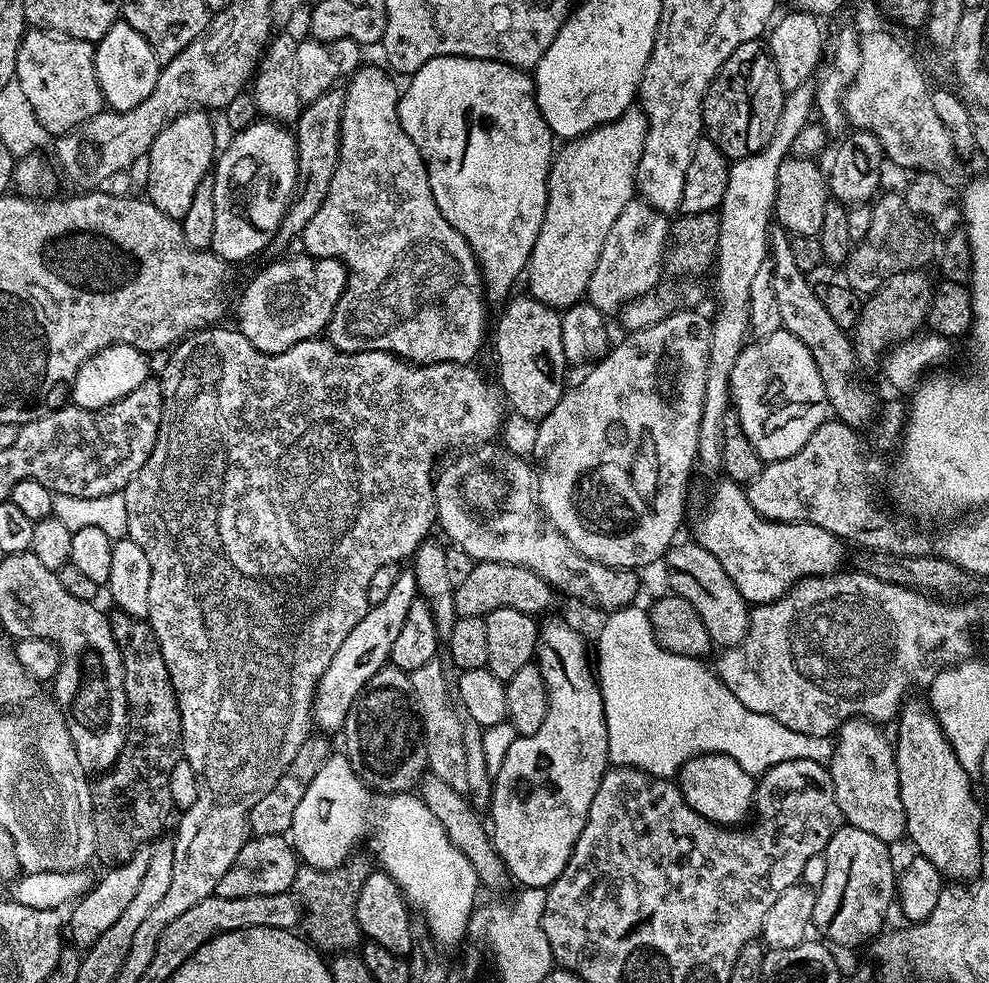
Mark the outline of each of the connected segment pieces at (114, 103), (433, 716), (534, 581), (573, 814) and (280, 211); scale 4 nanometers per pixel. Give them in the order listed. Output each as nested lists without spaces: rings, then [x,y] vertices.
[[[117,22],[95,45],[96,77],[104,95],[104,103],[113,112],[125,112],[141,104],[154,90],[162,65],[154,58],[154,50],[129,24]]]
[[[437,658],[426,662],[423,666],[418,666],[418,670],[414,670],[410,673],[412,677],[412,689],[416,695],[416,705],[420,708],[420,721],[424,727],[424,745],[428,751],[429,769],[431,769],[435,775],[440,776],[442,782],[446,782],[446,786],[450,786],[459,792],[467,793],[466,749],[463,741],[466,720],[462,715],[461,709],[458,707],[457,701],[454,699],[454,688],[450,683],[450,676],[448,680],[448,672],[444,669],[442,660],[443,659]]]
[[[510,562],[476,563],[474,570],[461,584],[455,585],[457,616],[489,616],[494,610],[513,608],[522,610],[527,616],[536,618],[547,613],[558,599],[557,593],[541,576],[526,566],[514,566]]]
[[[545,615],[539,621],[541,638],[535,655],[548,691],[546,718],[542,718],[542,726],[538,726],[534,734],[517,736],[514,746],[510,746],[506,762],[502,762],[503,769],[494,777],[490,803],[492,845],[507,866],[511,879],[521,880],[519,883],[525,888],[547,889],[560,877],[560,872],[566,870],[566,862],[584,829],[584,817],[590,814],[592,794],[598,790],[600,777],[610,767],[606,714],[600,702],[600,681],[596,679],[593,661],[589,659],[589,645],[588,648],[584,645],[578,629],[552,615]]]
[[[261,119],[248,128],[235,133],[228,149],[219,153],[214,164],[214,204],[216,205],[216,239],[214,251],[225,258],[232,256],[252,256],[256,248],[267,249],[272,243],[272,235],[278,230],[288,205],[296,190],[296,138],[288,132],[283,123]]]

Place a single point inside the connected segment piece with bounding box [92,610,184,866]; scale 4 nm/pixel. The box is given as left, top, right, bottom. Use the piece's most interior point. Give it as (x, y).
(130, 804)

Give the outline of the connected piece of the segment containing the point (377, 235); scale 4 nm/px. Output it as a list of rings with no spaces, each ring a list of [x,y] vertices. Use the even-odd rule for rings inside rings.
[[[365,63],[352,73],[343,89],[344,109],[340,123],[338,166],[334,170],[334,178],[330,180],[330,190],[322,206],[318,206],[318,214],[310,218],[302,237],[303,251],[307,255],[317,258],[339,258],[348,269],[348,284],[344,288],[344,293],[338,298],[338,306],[334,306],[334,314],[328,323],[326,336],[335,348],[341,348],[343,352],[391,352],[401,360],[411,360],[413,364],[467,364],[475,361],[475,356],[479,354],[480,347],[484,344],[484,331],[487,328],[489,331],[490,328],[484,277],[480,275],[480,266],[476,263],[476,255],[473,254],[470,245],[462,238],[462,234],[458,234],[458,230],[454,230],[454,226],[450,226],[450,222],[446,222],[442,210],[438,210],[434,202],[434,194],[430,190],[428,171],[422,154],[418,146],[414,146],[410,134],[402,130],[401,89],[399,87],[396,89],[396,84],[391,80],[393,77],[387,67],[379,68],[376,64],[367,64]]]

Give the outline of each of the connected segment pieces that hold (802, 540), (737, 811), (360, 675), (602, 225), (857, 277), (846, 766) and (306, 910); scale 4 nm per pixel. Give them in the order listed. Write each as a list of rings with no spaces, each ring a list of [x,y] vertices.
[[[727,478],[721,480],[716,497],[708,504],[708,513],[696,528],[694,540],[722,562],[722,570],[730,574],[749,605],[774,602],[798,581],[808,576],[831,576],[843,565],[840,563],[844,560],[845,545],[833,532],[813,524],[767,520],[750,506],[747,491],[741,485]]]
[[[702,754],[688,760],[680,767],[678,773],[678,787],[680,793],[684,795],[684,800],[698,814],[702,814],[704,818],[715,824],[725,826],[740,826],[745,823],[744,819],[749,819],[750,813],[754,808],[754,797],[758,792],[757,781],[746,770],[742,770],[742,766],[738,766],[738,762],[734,762],[734,758],[730,758],[726,754]]]
[[[402,570],[398,574],[398,582],[394,582],[394,590],[382,598],[380,604],[373,604],[365,616],[350,630],[346,636],[346,642],[338,648],[338,654],[326,668],[326,674],[322,676],[316,687],[316,697],[312,703],[312,722],[321,733],[339,733],[343,729],[348,711],[358,694],[382,670],[390,660],[394,638],[402,631],[402,622],[406,622],[406,614],[410,611],[410,602],[418,599],[415,574],[412,570]]]
[[[633,106],[620,115],[620,119],[598,126],[576,140],[569,140],[564,149],[555,153],[552,168],[548,171],[548,191],[544,197],[542,226],[536,232],[536,241],[530,249],[526,265],[527,291],[535,300],[557,310],[569,308],[587,293],[590,274],[598,266],[598,254],[602,254],[602,242],[610,234],[610,226],[622,214],[622,210],[637,195],[636,167],[642,158],[642,146],[646,146],[648,119],[643,108]]]
[[[885,191],[872,204],[870,230],[866,230],[846,261],[848,284],[861,294],[877,292],[885,282],[894,278],[894,274],[927,269],[937,252],[938,240],[932,225],[912,212],[907,199],[899,191]]]
[[[863,718],[841,724],[834,740],[830,771],[841,817],[851,827],[866,830],[866,834],[874,834],[874,838],[892,846],[895,840],[905,839],[906,810],[902,810],[893,741],[876,728],[879,727],[873,721]]]
[[[359,854],[349,856],[337,868],[297,867],[294,891],[300,898],[303,935],[313,948],[324,954],[348,954],[361,947],[362,937],[356,917],[358,890],[362,890],[362,882],[366,882],[373,870],[374,864]]]

